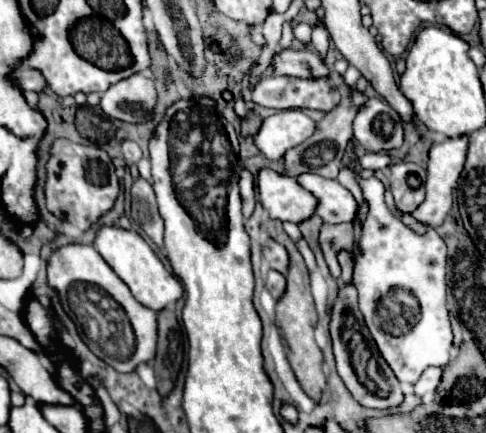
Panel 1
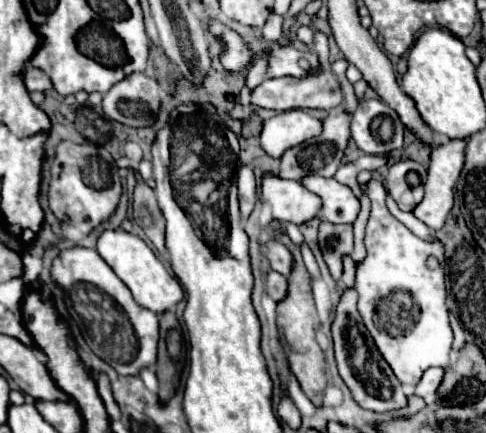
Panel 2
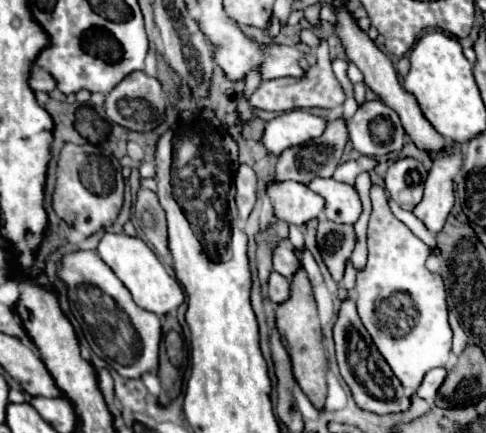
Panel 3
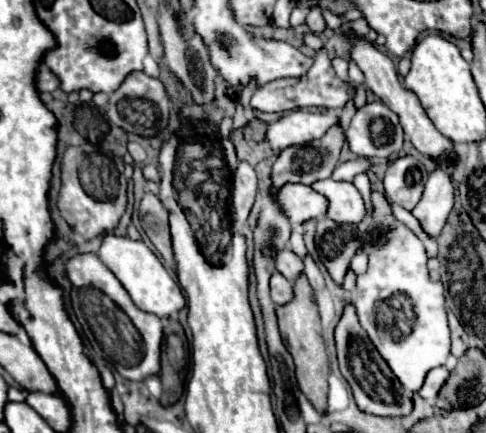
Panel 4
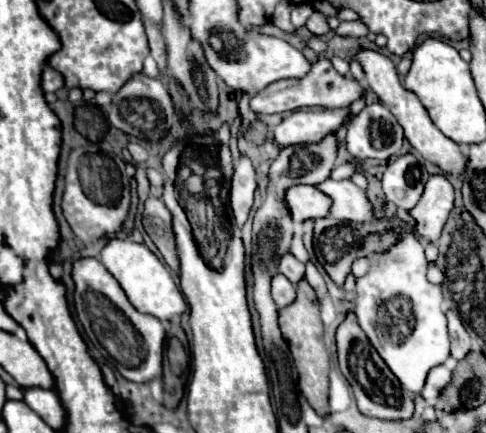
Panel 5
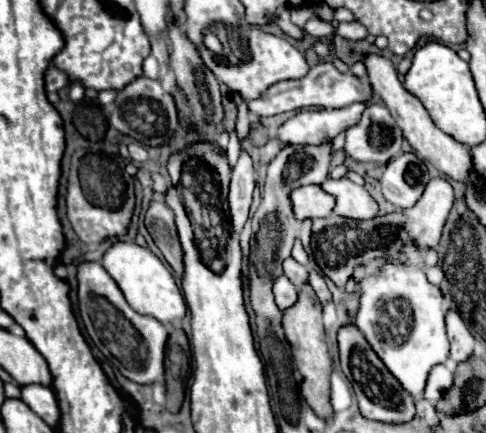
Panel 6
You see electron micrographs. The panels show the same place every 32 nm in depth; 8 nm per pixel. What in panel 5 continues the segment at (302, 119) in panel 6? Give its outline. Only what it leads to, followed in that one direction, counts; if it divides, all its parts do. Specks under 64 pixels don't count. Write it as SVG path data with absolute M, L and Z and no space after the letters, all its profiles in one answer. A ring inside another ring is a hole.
M364 96L352 102L344 110L296 110L288 118L284 118L278 126L272 128L270 140L278 148L286 148L292 144L312 144L322 140L328 132L338 132L346 114L356 114L366 106Z

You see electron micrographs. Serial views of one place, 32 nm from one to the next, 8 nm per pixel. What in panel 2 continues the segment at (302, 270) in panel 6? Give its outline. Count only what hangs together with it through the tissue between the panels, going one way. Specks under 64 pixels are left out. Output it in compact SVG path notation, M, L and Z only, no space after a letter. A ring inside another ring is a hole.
M268 240L264 246L266 246L264 256L266 256L270 268L288 276L288 268L292 268L292 254L288 252L288 248L276 240Z

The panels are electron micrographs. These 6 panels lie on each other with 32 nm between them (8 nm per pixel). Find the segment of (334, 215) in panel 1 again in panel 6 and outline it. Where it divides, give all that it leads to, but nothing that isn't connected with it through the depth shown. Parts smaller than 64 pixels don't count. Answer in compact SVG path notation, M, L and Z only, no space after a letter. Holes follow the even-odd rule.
M326 178L320 188L336 198L334 204L334 214L350 220L370 220L378 214L378 204L370 198L364 186L354 184L348 178L342 180L332 180Z

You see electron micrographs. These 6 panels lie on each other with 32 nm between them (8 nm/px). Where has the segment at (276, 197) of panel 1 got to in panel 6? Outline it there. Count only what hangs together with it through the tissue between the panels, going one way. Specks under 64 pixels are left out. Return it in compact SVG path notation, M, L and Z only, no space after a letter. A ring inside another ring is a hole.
M300 186L290 192L290 202L296 220L306 218L326 218L332 214L332 196L328 196L320 186Z

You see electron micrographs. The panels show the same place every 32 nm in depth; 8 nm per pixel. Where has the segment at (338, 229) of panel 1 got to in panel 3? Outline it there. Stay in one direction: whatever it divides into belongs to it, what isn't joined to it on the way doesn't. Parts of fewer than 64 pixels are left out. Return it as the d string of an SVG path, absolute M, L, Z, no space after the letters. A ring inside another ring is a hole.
M320 220L318 248L332 278L340 282L344 264L354 250L354 228L350 224L332 224L330 220Z

